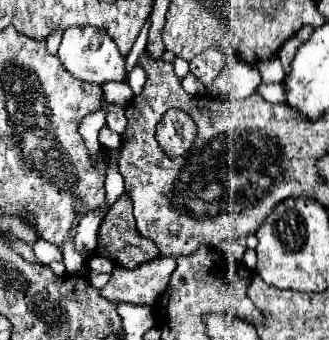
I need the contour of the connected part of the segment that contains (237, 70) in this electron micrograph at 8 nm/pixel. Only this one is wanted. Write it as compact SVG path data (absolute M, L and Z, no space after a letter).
M245 62L227 64L211 86L207 94L213 98L247 98L261 84L261 74L257 66L247 66Z

